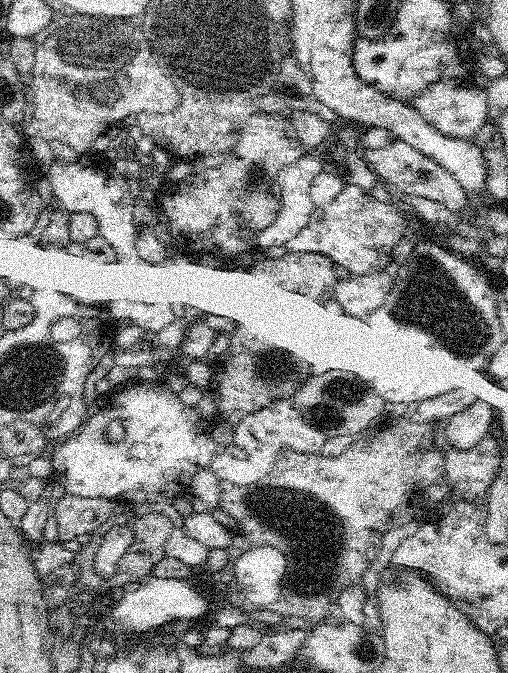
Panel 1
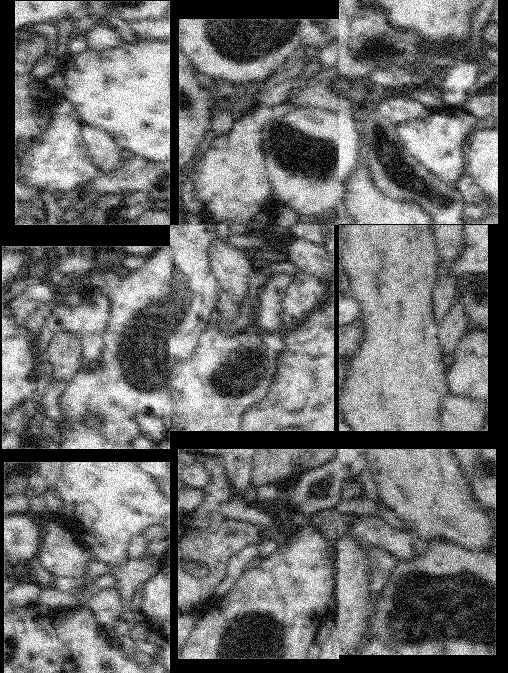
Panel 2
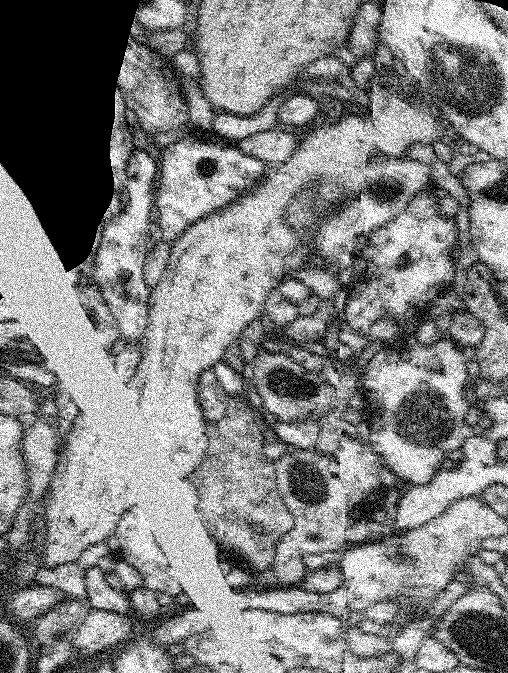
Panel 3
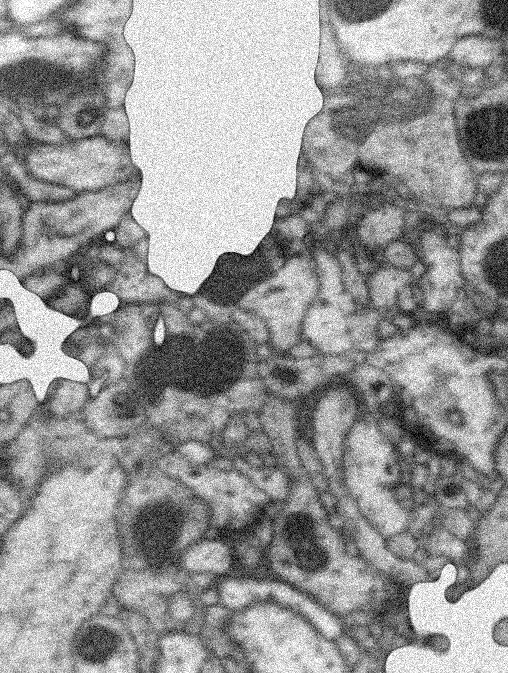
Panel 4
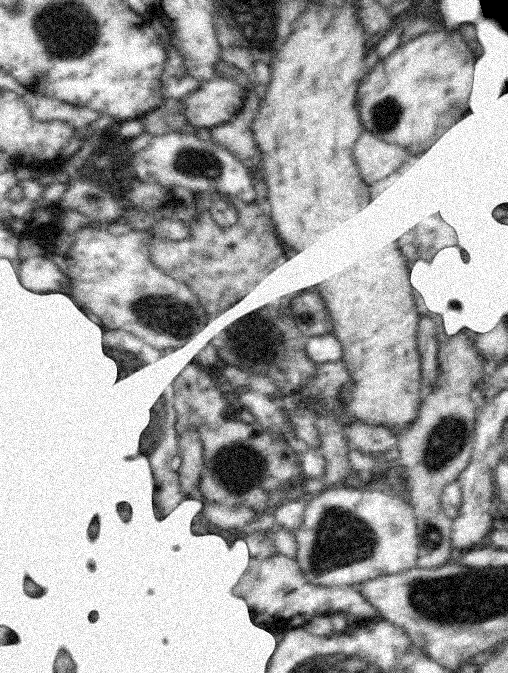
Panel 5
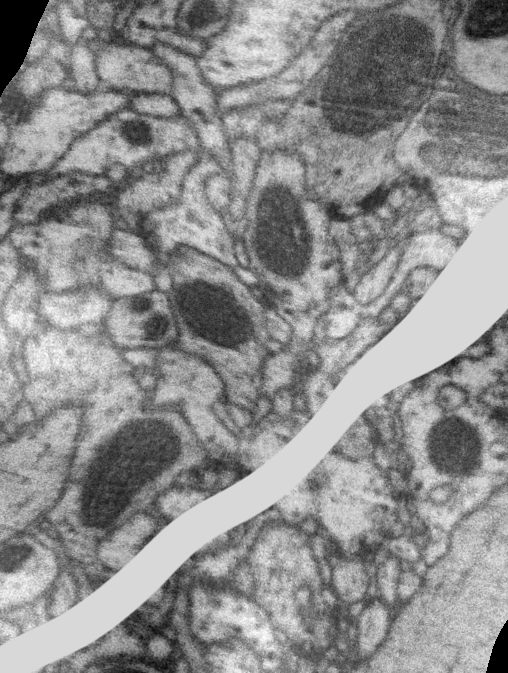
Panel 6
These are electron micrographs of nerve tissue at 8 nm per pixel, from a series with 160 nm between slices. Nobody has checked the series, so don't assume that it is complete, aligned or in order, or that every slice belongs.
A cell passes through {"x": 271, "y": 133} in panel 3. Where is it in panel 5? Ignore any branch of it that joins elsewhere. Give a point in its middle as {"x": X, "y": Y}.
{"x": 474, "y": 484}

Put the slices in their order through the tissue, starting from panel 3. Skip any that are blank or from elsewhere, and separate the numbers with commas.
3, 2, 5, 4, 6, 1

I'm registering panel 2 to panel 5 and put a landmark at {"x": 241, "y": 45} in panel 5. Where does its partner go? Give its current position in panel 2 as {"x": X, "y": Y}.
{"x": 386, "y": 573}

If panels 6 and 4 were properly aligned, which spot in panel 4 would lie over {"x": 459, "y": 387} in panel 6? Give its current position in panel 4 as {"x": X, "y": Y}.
{"x": 426, "y": 315}

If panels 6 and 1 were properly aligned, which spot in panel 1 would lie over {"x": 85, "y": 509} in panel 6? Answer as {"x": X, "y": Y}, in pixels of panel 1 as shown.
{"x": 326, "y": 570}

